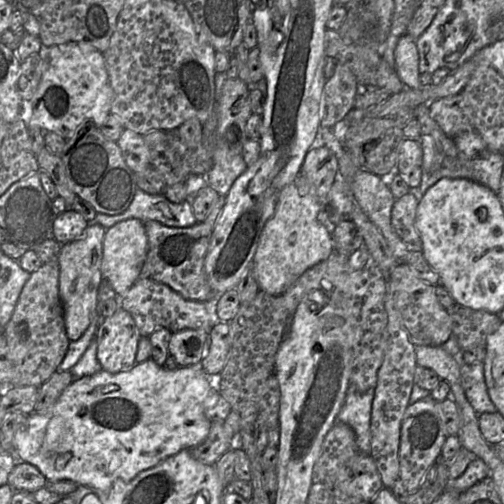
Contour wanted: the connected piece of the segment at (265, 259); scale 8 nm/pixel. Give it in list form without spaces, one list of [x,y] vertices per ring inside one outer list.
[[[295,183],[279,194],[274,214],[265,223],[252,261],[260,290],[280,295],[312,266],[326,260],[333,252],[333,239],[318,220],[322,200],[316,195],[302,195]]]

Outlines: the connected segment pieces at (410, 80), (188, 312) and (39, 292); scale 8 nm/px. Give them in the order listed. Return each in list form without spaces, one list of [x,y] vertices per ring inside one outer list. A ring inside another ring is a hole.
[[[403,35],[398,39],[395,49],[395,71],[408,89],[421,89],[419,72],[419,54],[416,40],[408,35]]]
[[[140,277],[123,296],[118,298],[120,307],[133,317],[141,337],[148,337],[161,328],[166,328],[172,333],[183,329],[199,329],[209,334],[219,320],[215,312],[215,303],[185,299],[169,286],[148,277]]]
[[[58,263],[43,264],[30,274],[3,334],[7,341],[9,358],[18,370],[16,386],[40,388],[60,370],[70,340],[66,334],[64,309],[59,296]]]

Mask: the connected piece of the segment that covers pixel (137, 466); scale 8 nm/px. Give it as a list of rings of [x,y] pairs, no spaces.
[[[149,358],[120,373],[113,374],[102,369],[91,376],[74,380],[49,412],[30,414],[26,426],[14,435],[14,455],[18,461],[38,468],[48,481],[71,480],[81,486],[107,490],[116,479],[130,481],[141,471],[169,456],[203,442],[211,426],[205,416],[204,402],[214,391],[215,381],[199,365],[167,370]]]

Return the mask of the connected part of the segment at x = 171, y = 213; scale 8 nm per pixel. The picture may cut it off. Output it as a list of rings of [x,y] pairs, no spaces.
[[[137,188],[129,207],[119,215],[97,213],[90,223],[96,223],[108,229],[127,219],[138,219],[143,223],[157,221],[168,227],[185,228],[197,223],[190,200],[182,203],[170,202],[164,194],[151,195]]]

